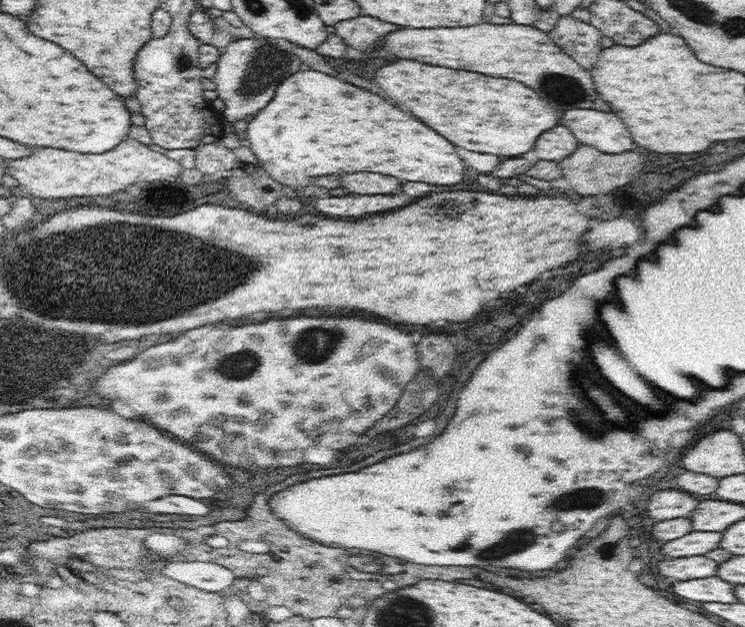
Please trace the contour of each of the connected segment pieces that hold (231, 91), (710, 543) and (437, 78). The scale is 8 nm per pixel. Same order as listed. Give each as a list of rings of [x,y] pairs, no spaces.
[[[241,38],[223,48],[222,56],[217,62],[217,71],[211,80],[216,84],[215,91],[226,107],[220,113],[230,123],[245,119],[249,120],[272,100],[280,82],[288,76],[304,70],[302,62],[292,50],[292,43],[284,39]]]
[[[690,531],[688,534],[664,544],[660,548],[660,552],[664,556],[672,556],[672,558],[700,556],[700,554],[706,554],[706,552],[718,548],[720,538],[722,538],[720,532]]]
[[[404,58],[380,68],[374,80],[388,96],[404,102],[424,124],[452,144],[474,152],[496,156],[524,154],[534,148],[536,138],[544,130],[554,128],[560,120],[558,112],[548,102],[516,80],[492,78],[478,72],[452,70]]]

